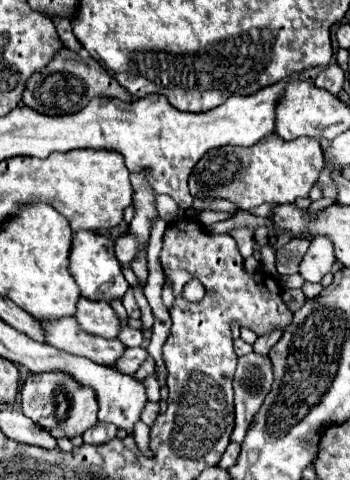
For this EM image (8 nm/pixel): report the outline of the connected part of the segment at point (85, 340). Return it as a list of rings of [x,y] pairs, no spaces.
[[[64,318],[64,320],[56,320],[56,324],[42,324],[46,330],[46,342],[76,354],[76,356],[84,356],[96,364],[106,364],[112,366],[116,364],[116,360],[124,354],[126,346],[118,340],[104,340],[104,338],[96,338],[90,334],[84,334],[74,318]]]

